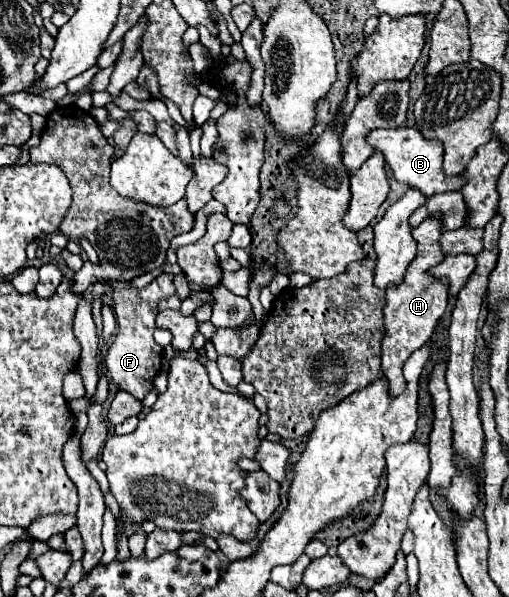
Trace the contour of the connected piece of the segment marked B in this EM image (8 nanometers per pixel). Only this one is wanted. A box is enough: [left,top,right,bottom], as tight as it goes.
[367,127,463,197]

